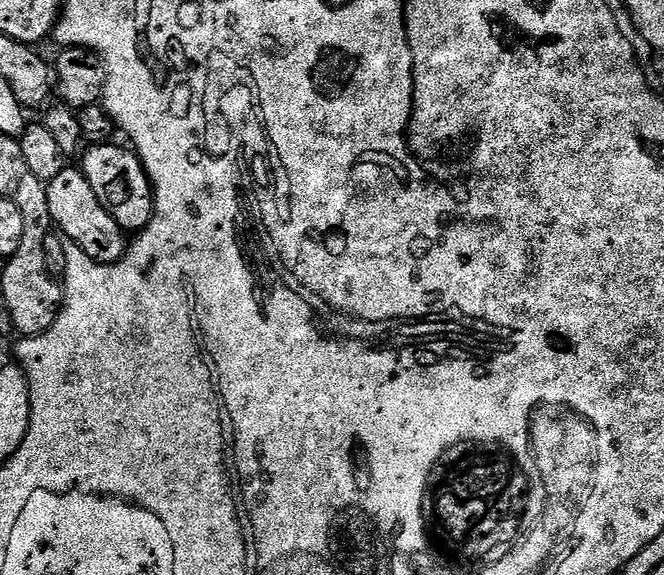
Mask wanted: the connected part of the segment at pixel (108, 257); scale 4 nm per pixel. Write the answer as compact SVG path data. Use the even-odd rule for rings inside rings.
M66 166L62 174L58 174L58 178L47 181L46 187L53 225L57 229L61 228L59 231L67 239L73 240L82 251L90 254L92 260L97 260L99 264L117 264L126 251L126 233L118 226L118 222L114 222L114 218L110 218L110 214L106 214L106 209L103 208L102 202L98 202L94 190L90 190L90 182L86 182L83 171L79 167Z

